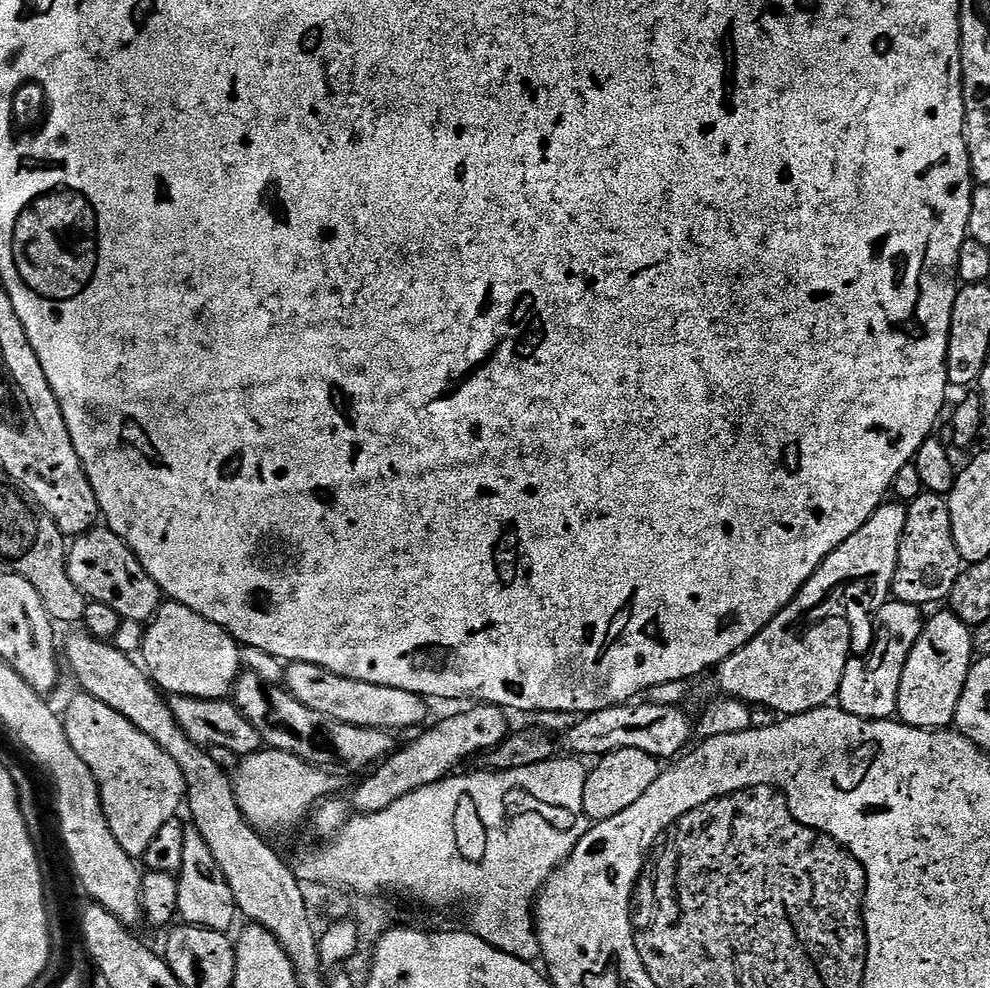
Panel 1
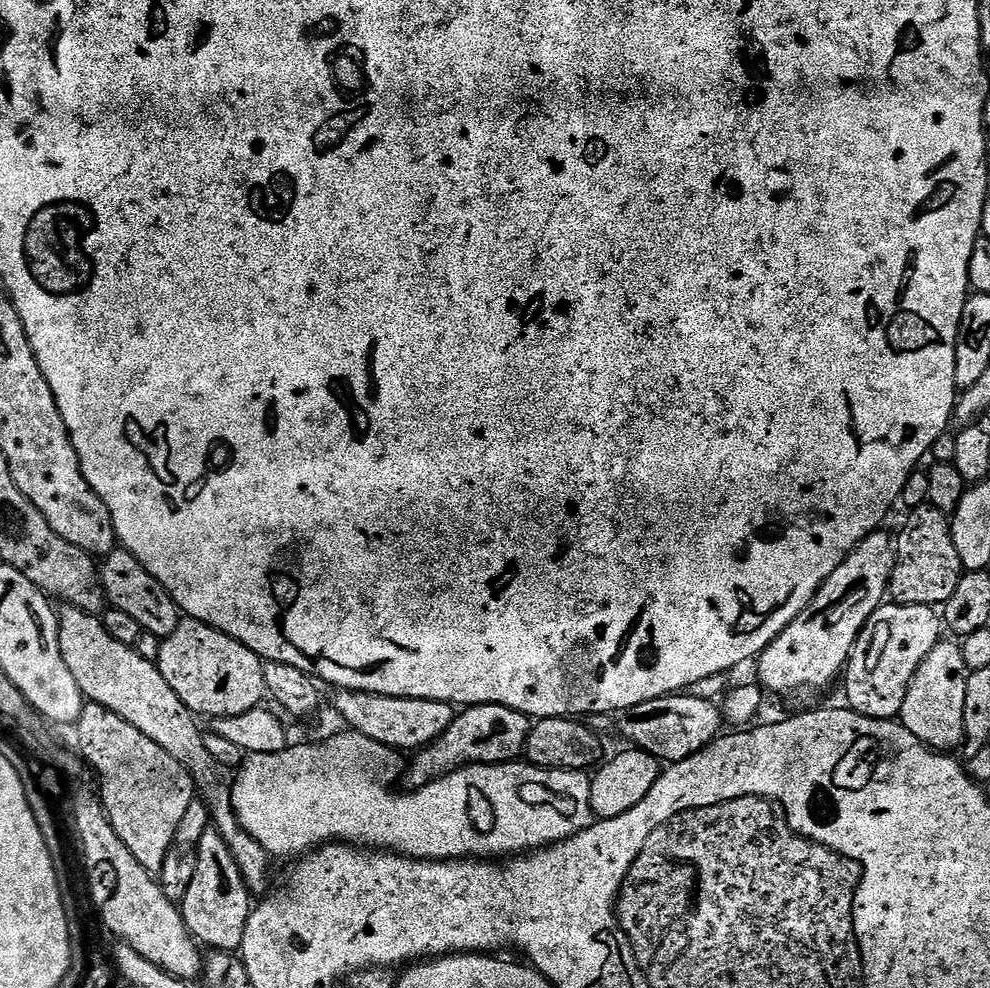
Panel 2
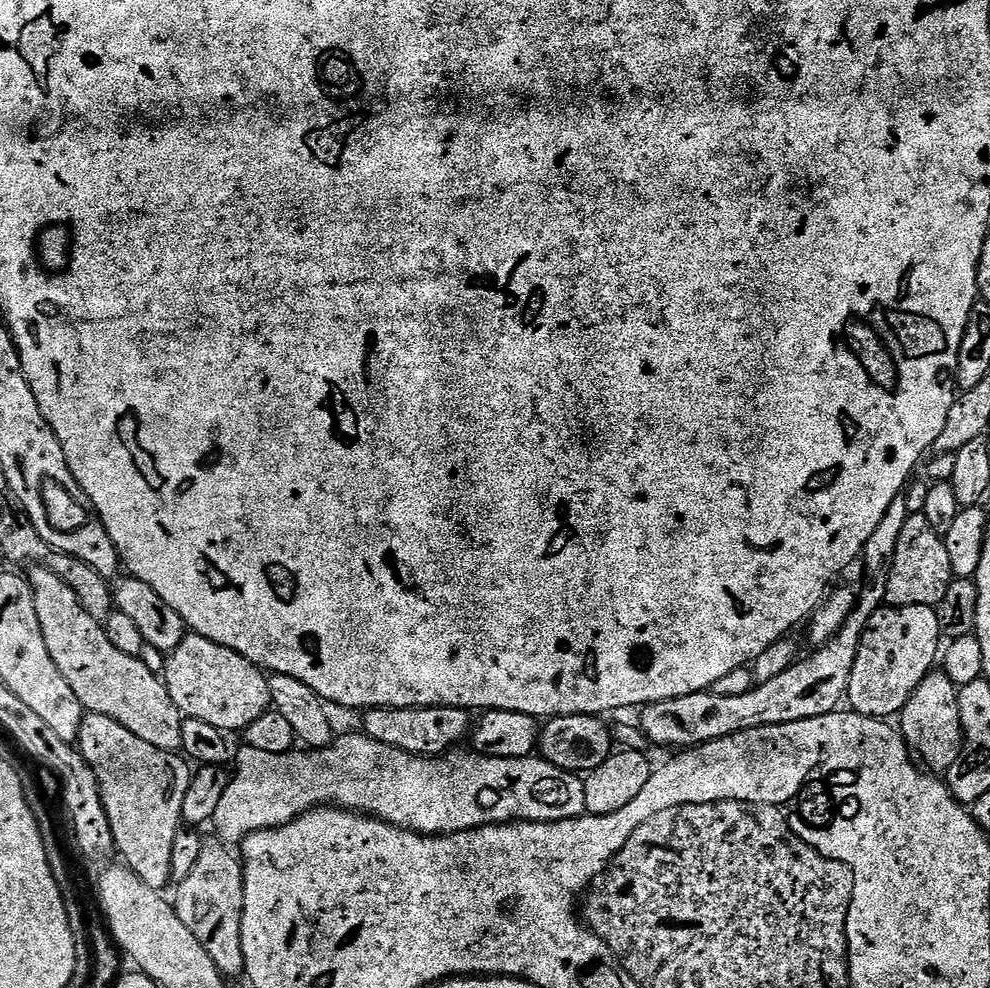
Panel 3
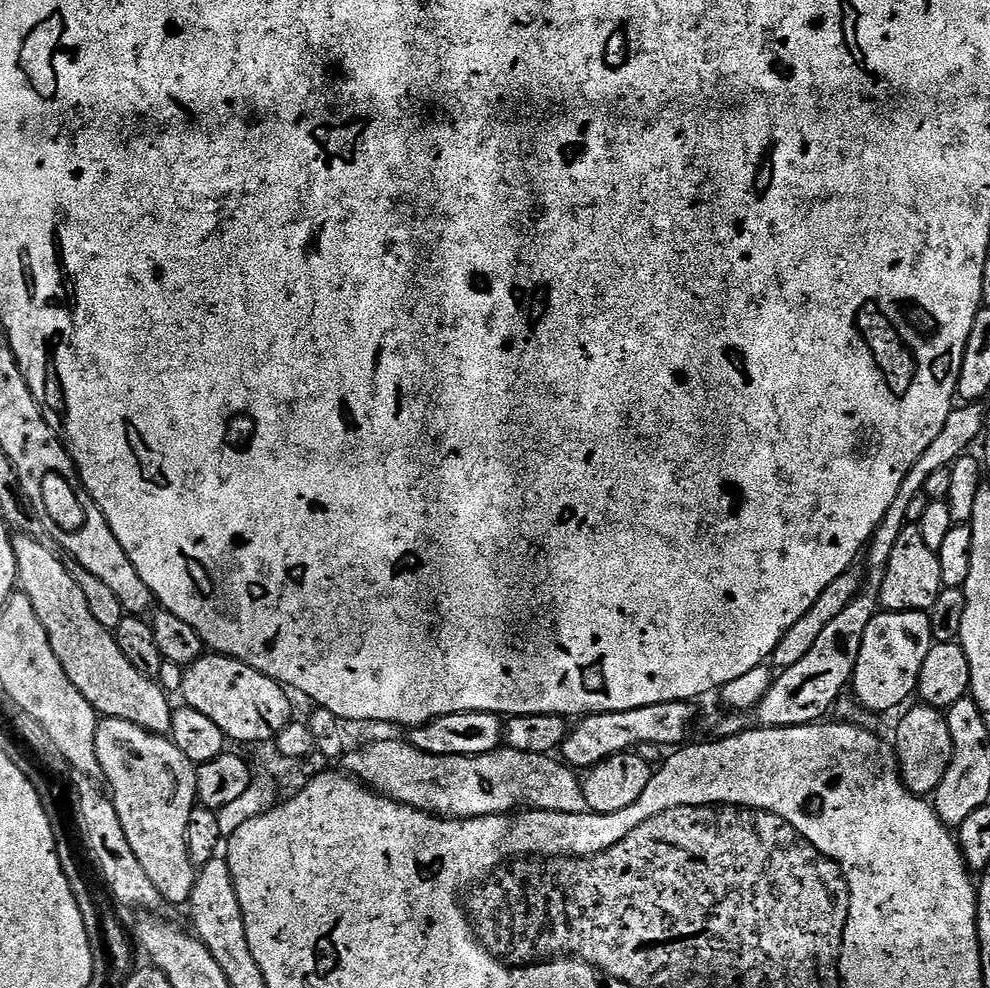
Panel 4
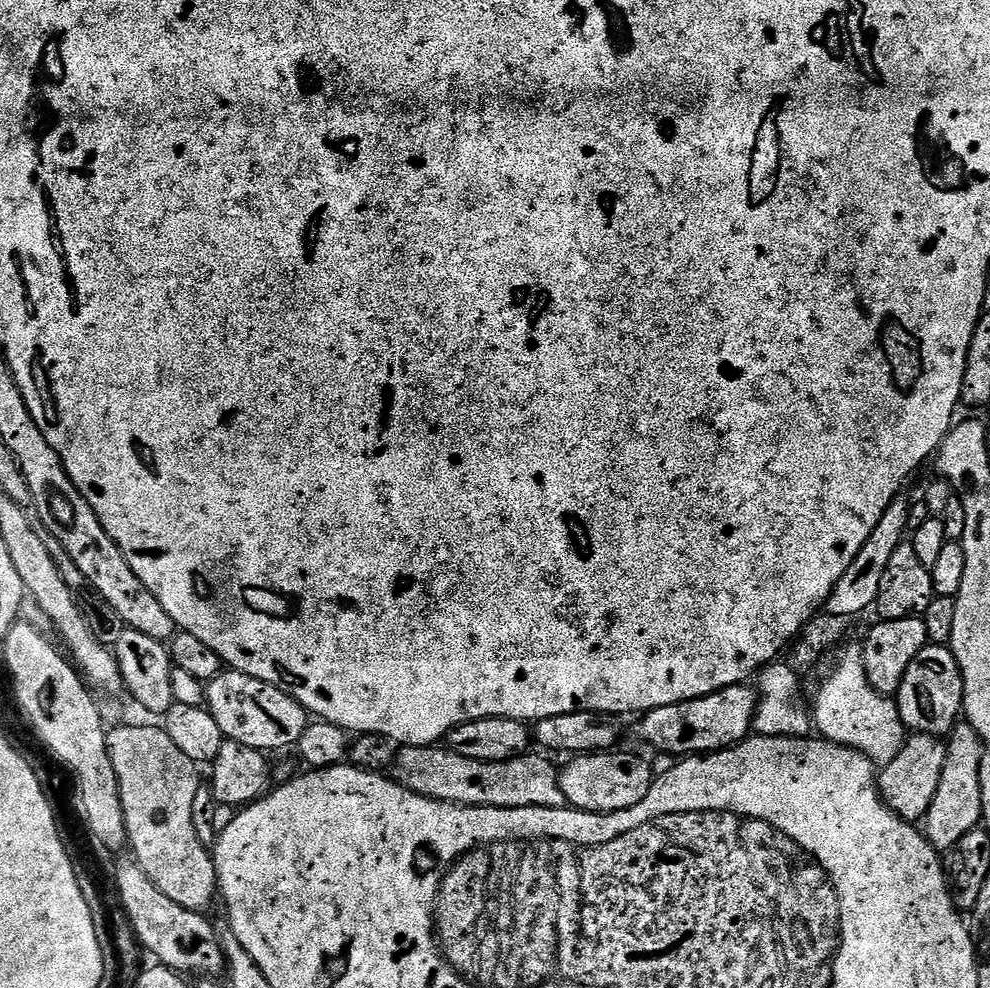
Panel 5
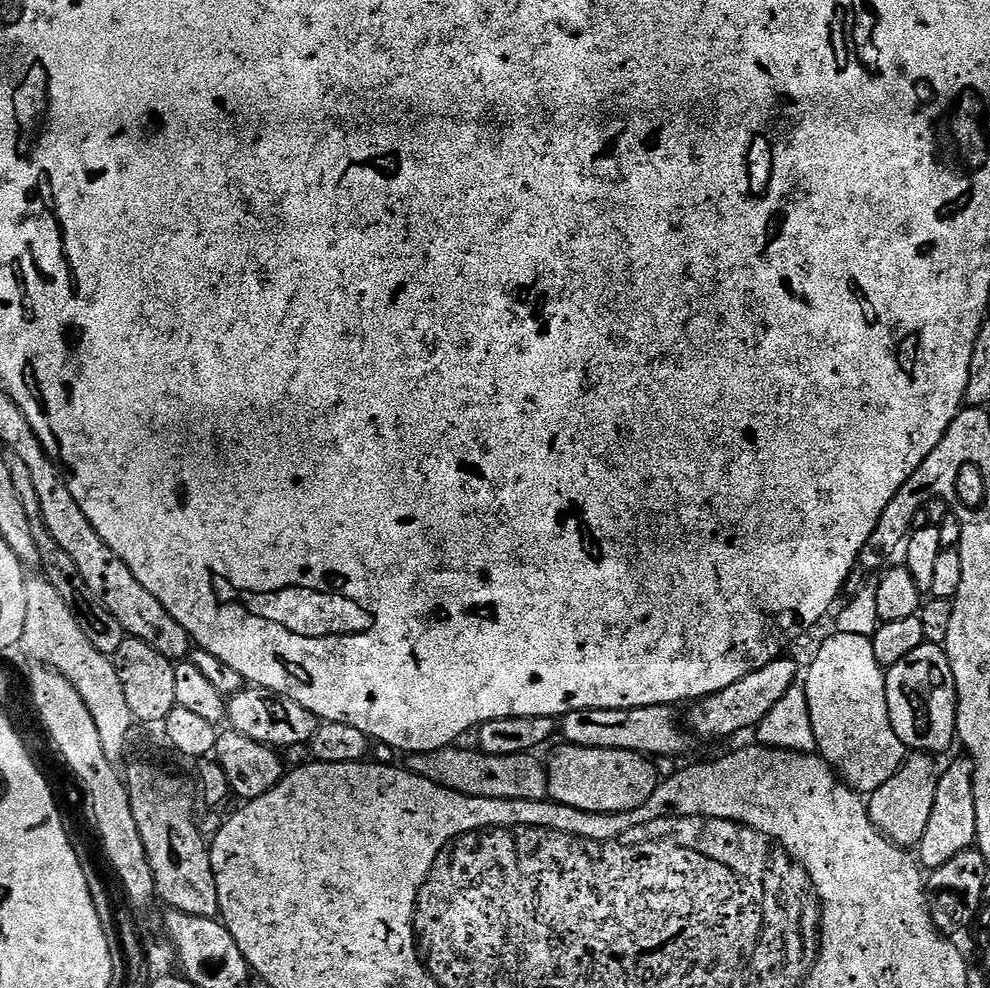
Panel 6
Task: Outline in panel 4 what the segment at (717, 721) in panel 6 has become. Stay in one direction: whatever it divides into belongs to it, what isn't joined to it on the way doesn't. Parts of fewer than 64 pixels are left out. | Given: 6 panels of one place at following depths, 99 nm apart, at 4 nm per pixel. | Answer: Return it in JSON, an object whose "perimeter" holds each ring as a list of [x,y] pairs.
{"perimeter":[[[675,700],[669,704],[655,704],[625,712],[597,712],[585,715],[571,725],[564,740],[563,763],[573,770],[587,770],[620,752],[639,749],[639,744],[683,745],[684,735],[696,716],[692,707],[689,701]]]}

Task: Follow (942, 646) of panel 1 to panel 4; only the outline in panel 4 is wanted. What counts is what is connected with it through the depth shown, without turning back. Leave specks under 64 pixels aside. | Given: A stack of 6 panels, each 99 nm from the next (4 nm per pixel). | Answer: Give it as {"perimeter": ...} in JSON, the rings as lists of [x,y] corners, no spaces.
{"perimeter":[[[909,707],[896,730],[894,751],[900,766],[900,781],[916,796],[927,797],[946,778],[946,770],[952,761],[952,739],[945,713],[938,708]]]}

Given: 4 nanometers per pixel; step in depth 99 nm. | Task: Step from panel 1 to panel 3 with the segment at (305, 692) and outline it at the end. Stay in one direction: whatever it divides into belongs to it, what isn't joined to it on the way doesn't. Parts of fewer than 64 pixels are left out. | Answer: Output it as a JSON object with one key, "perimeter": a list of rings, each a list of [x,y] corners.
{"perimeter":[[[370,708],[363,713],[363,735],[374,738],[386,746],[406,750],[415,756],[443,756],[453,751],[460,739],[467,737],[474,727],[474,720],[466,708]]]}

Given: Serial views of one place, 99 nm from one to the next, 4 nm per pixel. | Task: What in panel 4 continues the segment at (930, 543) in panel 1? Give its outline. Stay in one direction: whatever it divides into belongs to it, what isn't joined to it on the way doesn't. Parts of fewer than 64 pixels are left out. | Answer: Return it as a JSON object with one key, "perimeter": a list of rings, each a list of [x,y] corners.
{"perimeter":[[[919,523],[905,524],[898,534],[898,542],[894,542],[894,551],[890,553],[890,566],[886,566],[886,582],[882,582],[880,591],[880,608],[885,612],[928,612],[934,602],[938,602],[938,594],[944,587],[938,553],[926,546]]]}

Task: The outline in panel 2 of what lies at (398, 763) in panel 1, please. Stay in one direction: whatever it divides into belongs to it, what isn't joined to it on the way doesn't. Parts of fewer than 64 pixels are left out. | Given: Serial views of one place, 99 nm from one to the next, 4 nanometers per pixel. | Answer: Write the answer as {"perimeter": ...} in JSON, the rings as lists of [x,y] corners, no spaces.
{"perimeter":[[[474,704],[453,715],[448,729],[432,744],[419,749],[412,765],[404,772],[404,788],[415,790],[435,780],[441,780],[457,768],[467,768],[469,764],[510,764],[523,753],[528,741],[528,731],[533,721],[518,710],[501,704]]]}

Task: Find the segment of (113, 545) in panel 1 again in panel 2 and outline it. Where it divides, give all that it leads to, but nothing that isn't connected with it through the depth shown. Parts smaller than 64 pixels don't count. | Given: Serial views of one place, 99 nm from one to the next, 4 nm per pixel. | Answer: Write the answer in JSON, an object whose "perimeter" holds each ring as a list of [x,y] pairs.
{"perimeter":[[[113,550],[103,557],[104,565],[98,568],[100,587],[104,589],[107,603],[113,609],[130,615],[145,633],[163,638],[180,624],[182,613],[172,601],[172,596],[128,552]]]}

